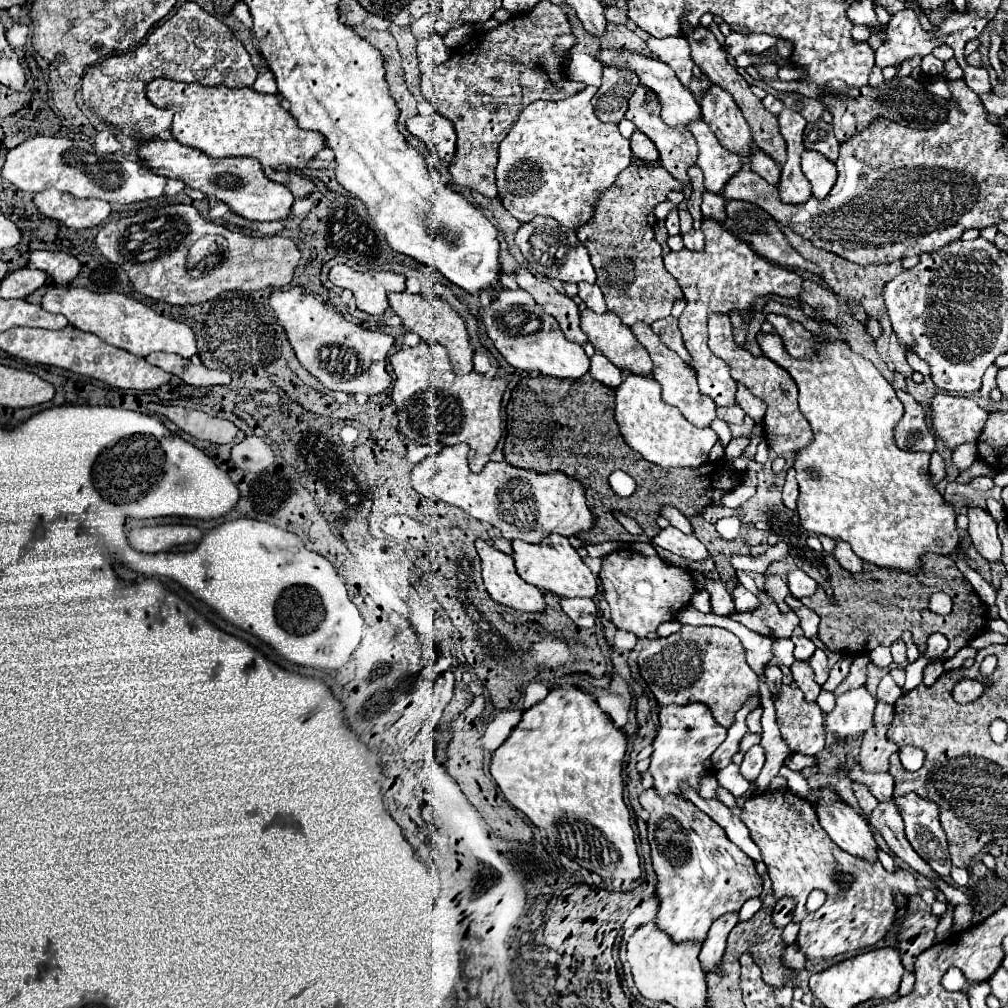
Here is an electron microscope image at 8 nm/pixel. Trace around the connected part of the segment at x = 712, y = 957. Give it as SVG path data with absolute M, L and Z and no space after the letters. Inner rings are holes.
M727 913L721 915L721 919L713 921L713 927L709 927L709 935L705 937L705 945L701 945L701 953L699 953L699 961L705 971L711 971L721 963L727 935L737 923L739 923L737 913Z

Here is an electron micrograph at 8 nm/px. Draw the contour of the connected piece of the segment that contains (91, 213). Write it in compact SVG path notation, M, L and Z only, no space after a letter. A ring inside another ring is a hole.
M57 189L41 191L33 197L37 209L55 221L65 223L71 229L89 229L101 225L111 213L111 205L101 199L77 199Z

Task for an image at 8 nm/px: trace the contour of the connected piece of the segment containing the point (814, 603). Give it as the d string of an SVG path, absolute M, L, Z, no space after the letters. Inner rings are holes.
M825 551L823 561L829 571L831 589L835 593L837 605L831 605L827 601L825 589L821 585L813 595L799 601L821 617L817 637L825 643L829 651L837 651L843 655L867 655L879 645L891 647L895 639L901 639L903 631L909 631L917 649L923 649L931 633L943 633L949 639L949 647L943 657L939 657L939 661L947 661L985 631L987 607L985 603L981 603L977 593L967 587L965 579L961 577L961 571L951 557L935 553L925 555L921 559L921 571L917 575L913 571L897 571L877 567L873 563L863 563L861 573L849 575L845 569L839 567L833 555ZM935 591L943 591L951 597L953 611L949 615L935 615L929 611L929 595Z

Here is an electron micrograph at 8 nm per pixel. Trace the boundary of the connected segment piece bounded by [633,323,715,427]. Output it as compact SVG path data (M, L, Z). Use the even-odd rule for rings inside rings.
M635 323L633 329L635 329L633 333L635 333L637 341L647 349L647 353L653 361L653 379L663 389L663 401L677 407L681 411L681 415L685 415L685 419L689 419L689 423L693 423L695 427L711 427L711 423L715 419L715 403L713 403L713 399L709 399L707 395L703 395L699 391L695 371L675 351L665 347L647 323Z

